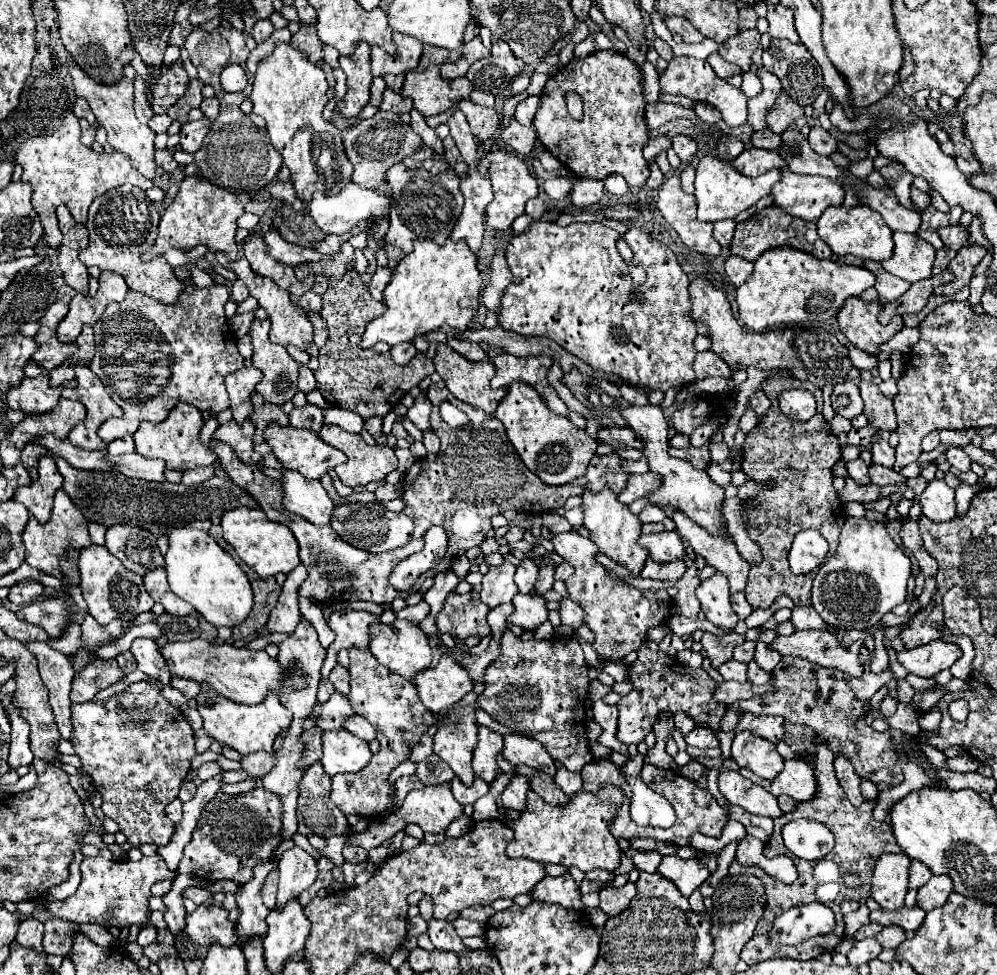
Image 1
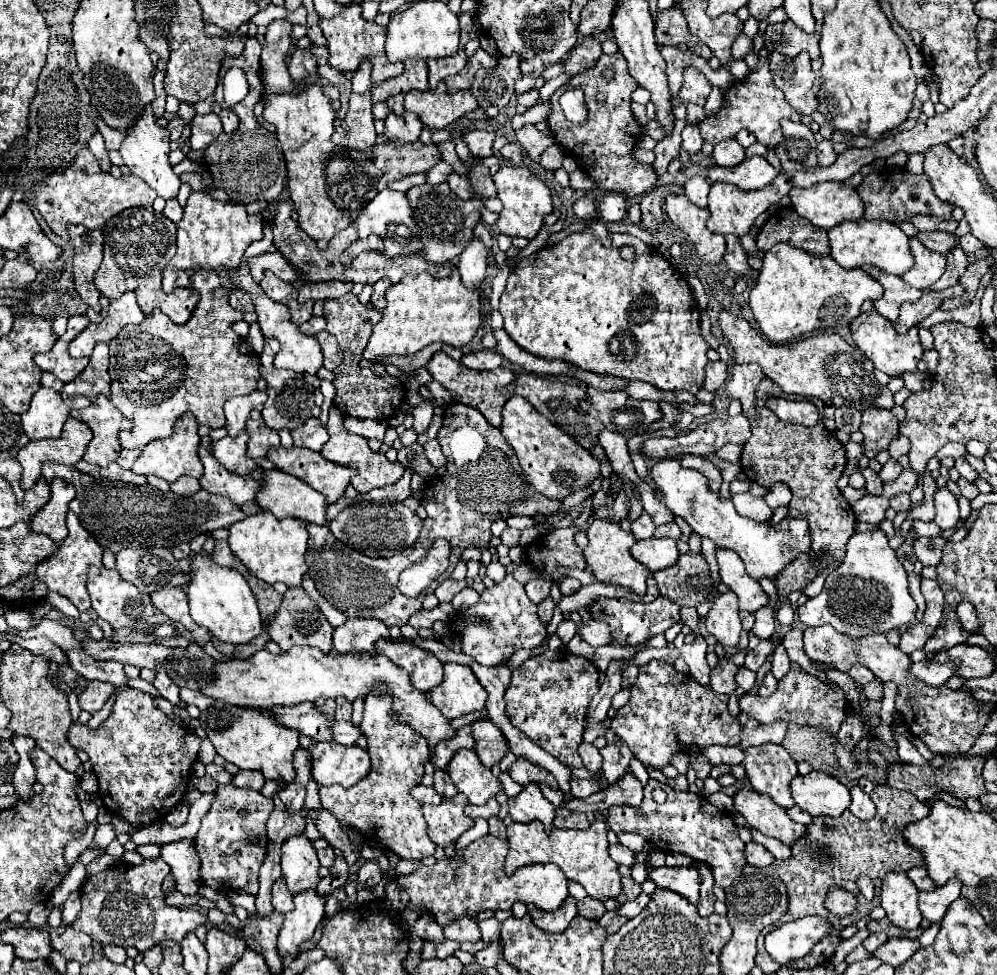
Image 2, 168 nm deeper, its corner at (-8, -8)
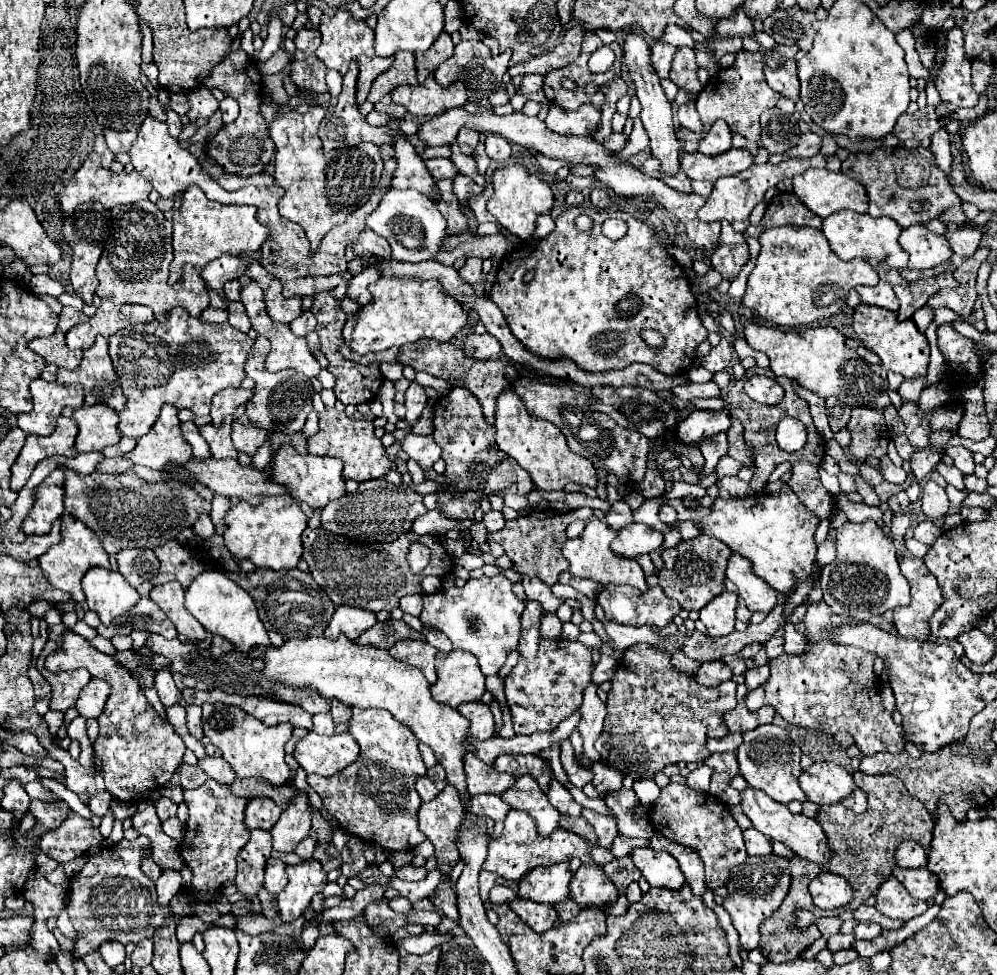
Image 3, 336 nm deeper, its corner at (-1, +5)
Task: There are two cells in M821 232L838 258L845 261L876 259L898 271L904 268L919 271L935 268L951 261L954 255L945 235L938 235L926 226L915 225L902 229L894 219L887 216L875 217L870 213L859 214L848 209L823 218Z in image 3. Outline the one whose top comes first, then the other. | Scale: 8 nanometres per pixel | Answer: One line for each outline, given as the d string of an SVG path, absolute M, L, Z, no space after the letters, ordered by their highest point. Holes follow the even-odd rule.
M848 209L841 210L823 218L821 232L838 258L849 261L854 259L876 259L895 270L907 268L909 257L898 243L902 227L887 216L875 217L870 213L859 214Z
M923 225L902 229L898 243L909 257L907 268L919 271L949 262L954 255L945 235L938 235Z

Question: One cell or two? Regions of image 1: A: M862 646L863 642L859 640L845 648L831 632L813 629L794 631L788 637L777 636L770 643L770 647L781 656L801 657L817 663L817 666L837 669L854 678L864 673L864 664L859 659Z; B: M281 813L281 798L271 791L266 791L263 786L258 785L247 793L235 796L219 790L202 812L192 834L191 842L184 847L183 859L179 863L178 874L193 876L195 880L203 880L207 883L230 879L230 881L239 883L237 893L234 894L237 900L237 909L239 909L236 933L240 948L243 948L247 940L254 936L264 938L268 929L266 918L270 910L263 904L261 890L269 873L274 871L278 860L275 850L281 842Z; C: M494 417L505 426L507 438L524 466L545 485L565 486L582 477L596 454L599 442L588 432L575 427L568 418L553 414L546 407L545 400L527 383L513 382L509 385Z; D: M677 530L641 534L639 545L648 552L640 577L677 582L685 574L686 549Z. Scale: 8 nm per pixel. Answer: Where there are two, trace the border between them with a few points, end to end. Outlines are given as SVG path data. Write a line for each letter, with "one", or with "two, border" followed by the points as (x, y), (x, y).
A: one
B: two, border (274, 849), (270, 857), (259, 862), (252, 869), (252, 877), (240, 886)
C: one
D: two, border (648, 558), (650, 557), (656, 562), (667, 562), (677, 558), (684, 560)

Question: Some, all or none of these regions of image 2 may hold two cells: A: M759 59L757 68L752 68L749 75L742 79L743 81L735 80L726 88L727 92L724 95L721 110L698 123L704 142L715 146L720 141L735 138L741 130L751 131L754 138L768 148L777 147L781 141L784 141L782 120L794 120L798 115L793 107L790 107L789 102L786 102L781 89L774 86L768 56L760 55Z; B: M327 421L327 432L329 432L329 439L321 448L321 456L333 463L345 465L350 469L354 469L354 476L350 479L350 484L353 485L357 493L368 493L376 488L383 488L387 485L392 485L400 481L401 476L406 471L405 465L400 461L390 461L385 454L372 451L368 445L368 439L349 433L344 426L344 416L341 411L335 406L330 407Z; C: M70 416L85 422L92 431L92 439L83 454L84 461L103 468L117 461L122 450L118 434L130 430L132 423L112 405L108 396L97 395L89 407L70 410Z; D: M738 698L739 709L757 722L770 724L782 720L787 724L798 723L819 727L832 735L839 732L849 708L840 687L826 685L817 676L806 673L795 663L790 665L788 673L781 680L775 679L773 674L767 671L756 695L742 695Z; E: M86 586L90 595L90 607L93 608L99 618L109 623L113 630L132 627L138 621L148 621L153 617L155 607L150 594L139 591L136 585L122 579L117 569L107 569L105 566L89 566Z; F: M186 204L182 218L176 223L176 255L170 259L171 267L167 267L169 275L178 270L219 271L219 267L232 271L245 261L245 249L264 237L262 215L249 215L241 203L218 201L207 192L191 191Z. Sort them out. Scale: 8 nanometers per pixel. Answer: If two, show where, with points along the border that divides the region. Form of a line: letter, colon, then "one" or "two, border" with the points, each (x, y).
A: one
B: one
C: one
D: two, border (778, 680), (776, 689), (771, 694), (766, 696), (756, 695)
E: one
F: one

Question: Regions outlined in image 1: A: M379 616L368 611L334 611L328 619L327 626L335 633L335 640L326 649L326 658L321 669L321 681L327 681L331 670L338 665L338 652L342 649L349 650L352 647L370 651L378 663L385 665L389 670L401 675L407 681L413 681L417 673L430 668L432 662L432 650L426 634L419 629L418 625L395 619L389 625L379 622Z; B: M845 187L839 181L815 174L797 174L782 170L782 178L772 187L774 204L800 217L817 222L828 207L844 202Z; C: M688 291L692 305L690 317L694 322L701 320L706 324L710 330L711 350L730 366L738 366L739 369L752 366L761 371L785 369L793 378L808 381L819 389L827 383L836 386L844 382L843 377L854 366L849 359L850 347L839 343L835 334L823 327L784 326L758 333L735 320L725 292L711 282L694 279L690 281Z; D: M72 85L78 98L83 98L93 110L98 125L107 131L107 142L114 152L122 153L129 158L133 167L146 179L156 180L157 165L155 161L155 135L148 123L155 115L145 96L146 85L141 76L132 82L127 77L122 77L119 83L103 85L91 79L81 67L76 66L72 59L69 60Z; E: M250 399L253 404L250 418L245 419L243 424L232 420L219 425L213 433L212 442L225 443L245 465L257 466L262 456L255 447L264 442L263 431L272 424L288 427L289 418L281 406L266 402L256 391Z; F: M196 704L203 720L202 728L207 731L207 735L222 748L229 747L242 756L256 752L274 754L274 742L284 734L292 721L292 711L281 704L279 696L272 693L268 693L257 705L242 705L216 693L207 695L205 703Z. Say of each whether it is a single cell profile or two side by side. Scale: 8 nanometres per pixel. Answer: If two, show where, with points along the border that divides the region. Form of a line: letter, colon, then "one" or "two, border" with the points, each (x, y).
A: two, border (378, 622), (374, 622), (368, 628), (368, 647)
B: one
C: one
D: two, border (133, 81), (133, 109), (135, 116), (141, 123), (147, 124)
E: two, border (250, 417), (254, 427), (252, 443), (255, 446)
F: one

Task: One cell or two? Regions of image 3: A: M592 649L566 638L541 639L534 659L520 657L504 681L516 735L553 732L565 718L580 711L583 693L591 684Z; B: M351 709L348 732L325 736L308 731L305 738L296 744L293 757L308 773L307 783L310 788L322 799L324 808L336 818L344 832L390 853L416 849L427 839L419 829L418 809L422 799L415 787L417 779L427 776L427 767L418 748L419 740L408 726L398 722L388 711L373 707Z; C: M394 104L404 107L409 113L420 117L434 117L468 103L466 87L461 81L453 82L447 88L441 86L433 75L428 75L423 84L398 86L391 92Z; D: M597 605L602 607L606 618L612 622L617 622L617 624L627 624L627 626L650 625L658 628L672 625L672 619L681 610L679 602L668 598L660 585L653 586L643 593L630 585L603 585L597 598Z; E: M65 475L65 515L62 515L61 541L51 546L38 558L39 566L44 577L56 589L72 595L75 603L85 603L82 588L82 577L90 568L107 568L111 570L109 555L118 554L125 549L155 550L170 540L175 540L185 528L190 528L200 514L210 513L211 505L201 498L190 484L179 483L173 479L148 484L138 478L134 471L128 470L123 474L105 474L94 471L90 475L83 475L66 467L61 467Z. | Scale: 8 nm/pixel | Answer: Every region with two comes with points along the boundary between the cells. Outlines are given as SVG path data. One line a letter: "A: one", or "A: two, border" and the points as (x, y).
A: one
B: two, border (348, 732), (359, 748), (358, 755), (332, 775), (308, 773)
C: one
D: one
E: two, border (65, 515), (69, 514), (85, 523), (99, 538), (103, 548), (109, 554)

